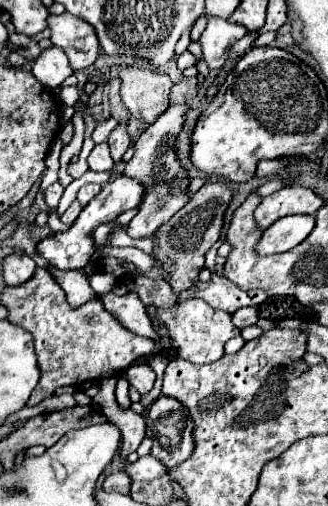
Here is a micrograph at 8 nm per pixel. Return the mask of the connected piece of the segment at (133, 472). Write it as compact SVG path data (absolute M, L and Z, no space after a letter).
M147 455L147 457L139 457L135 463L129 463L129 461L123 461L123 473L127 477L131 477L133 481L151 481L159 475L163 475L167 469L153 457L153 455Z

